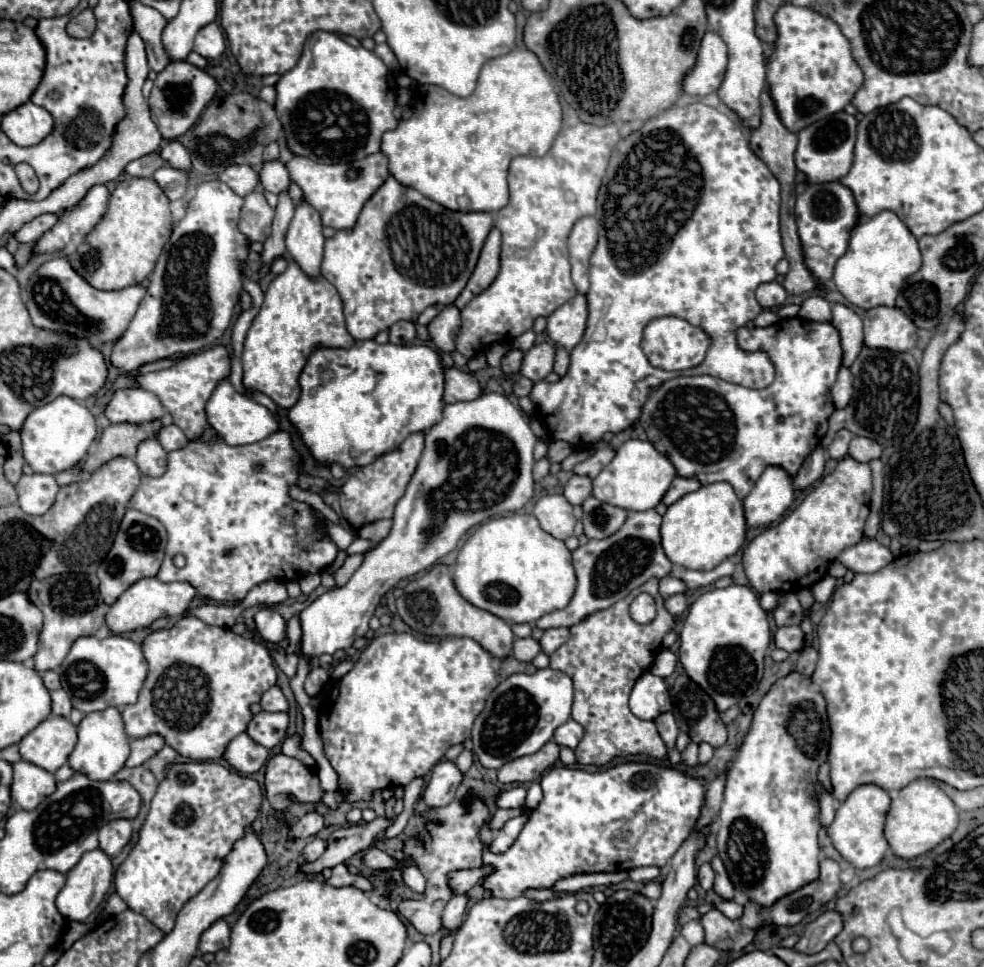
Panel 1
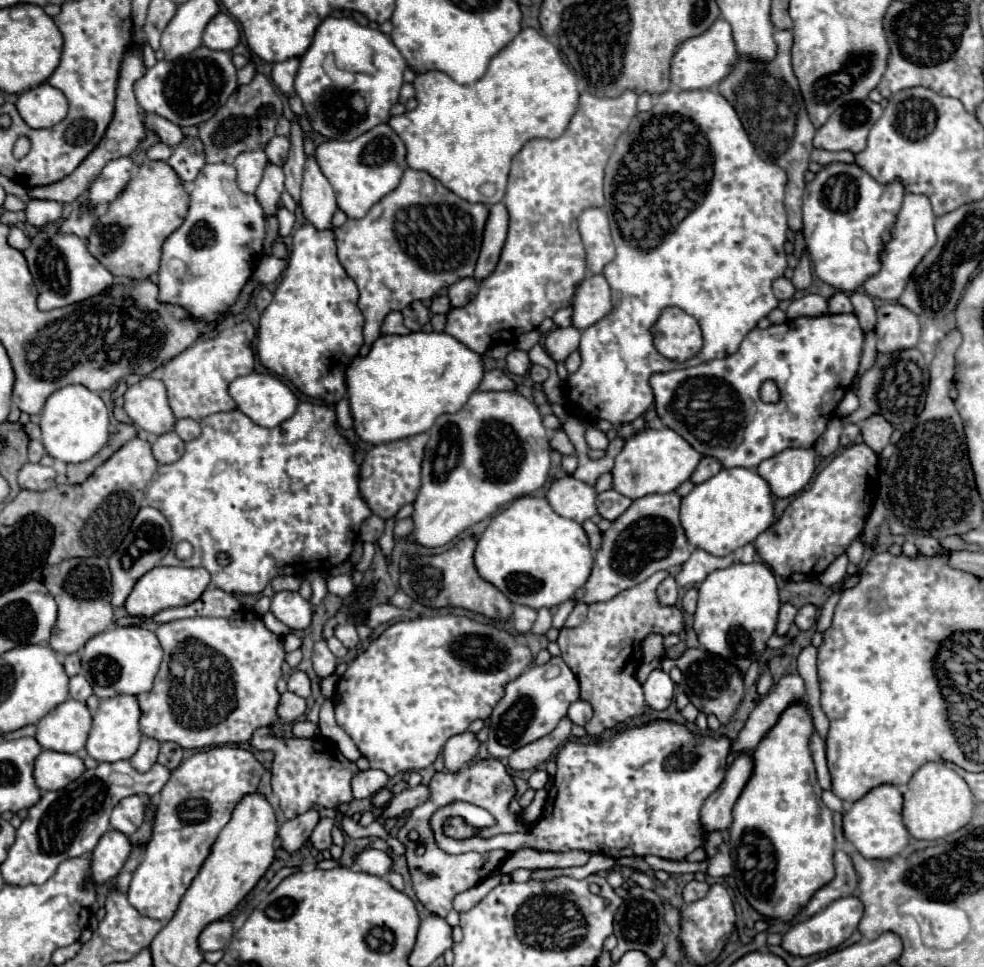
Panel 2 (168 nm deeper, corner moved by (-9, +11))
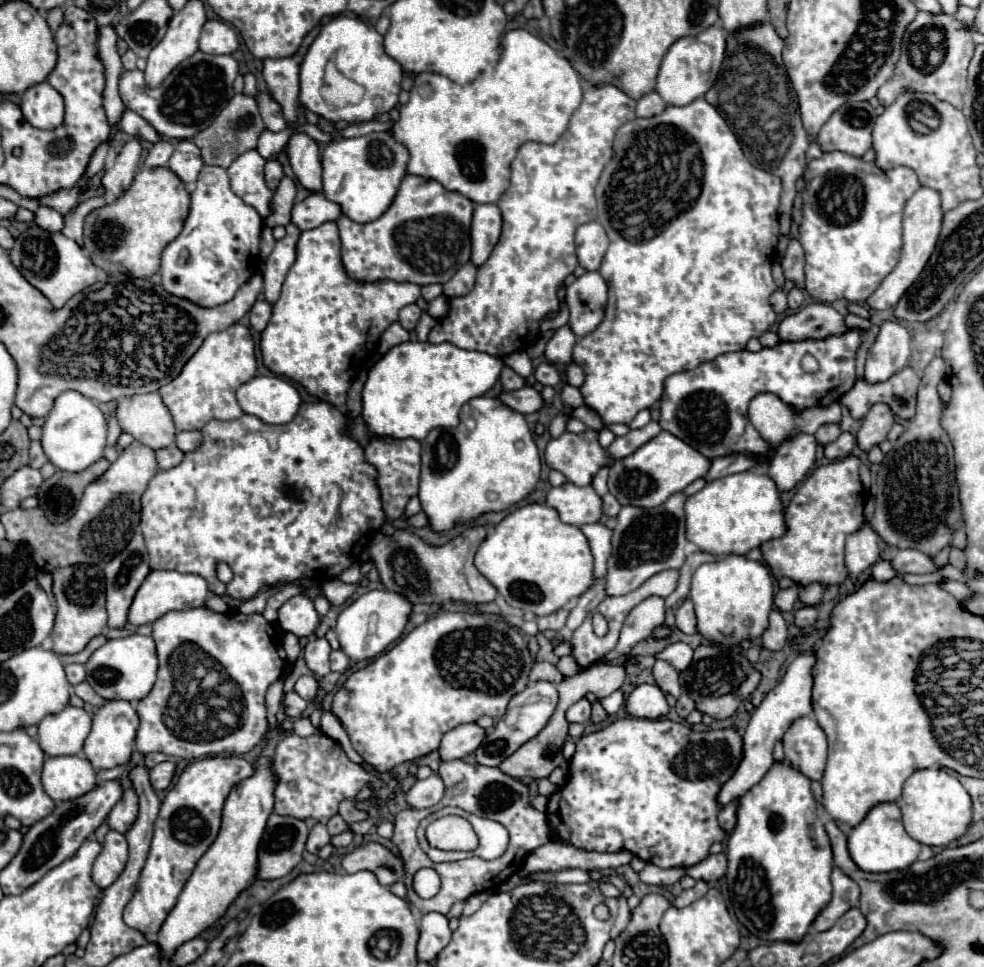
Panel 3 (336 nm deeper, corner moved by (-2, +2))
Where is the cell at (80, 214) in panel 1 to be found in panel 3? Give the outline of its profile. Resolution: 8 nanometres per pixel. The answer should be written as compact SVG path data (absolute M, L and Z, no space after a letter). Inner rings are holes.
M130 139L122 151L118 153L114 165L110 169L106 169L104 177L102 177L102 185L106 191L114 193L116 197L120 197L132 183L136 169L138 169L138 161L142 155L142 147L138 139Z

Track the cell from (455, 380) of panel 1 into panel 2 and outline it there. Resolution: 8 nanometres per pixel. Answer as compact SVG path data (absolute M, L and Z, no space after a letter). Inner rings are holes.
M485 370L483 380L481 380L477 390L481 390L481 392L487 392L487 390L515 390L515 384L501 370Z

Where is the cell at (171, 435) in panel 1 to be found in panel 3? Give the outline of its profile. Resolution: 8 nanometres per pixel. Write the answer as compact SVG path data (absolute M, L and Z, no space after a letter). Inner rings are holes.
M180 431L176 435L176 445L188 453L188 451L194 451L198 445L202 443L202 433L200 431Z

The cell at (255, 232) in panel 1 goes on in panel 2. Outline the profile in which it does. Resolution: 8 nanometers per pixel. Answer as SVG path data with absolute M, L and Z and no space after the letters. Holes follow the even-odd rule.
M267 164L265 174L261 178L261 184L255 192L255 198L259 200L261 208L265 210L265 216L275 216L277 214L277 202L281 200L281 192L285 190L285 176L281 166Z

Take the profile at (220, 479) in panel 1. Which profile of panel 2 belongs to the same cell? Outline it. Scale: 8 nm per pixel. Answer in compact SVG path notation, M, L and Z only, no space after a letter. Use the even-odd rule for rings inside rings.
M303 402L297 406L297 412L289 420L281 422L275 428L261 428L261 426L253 424L239 410L217 412L217 414L203 418L201 420L201 436L185 444L185 454L175 464L159 466L151 484L145 488L145 502L149 506L161 510L173 528L173 546L171 546L169 554L161 560L163 566L203 566L209 570L215 588L221 588L225 592L235 592L235 594L259 594L275 576L305 576L313 570L329 572L333 566L337 566L349 558L353 542L359 536L361 522L367 516L371 516L371 510L367 508L365 500L359 496L357 484L359 484L359 466L353 460L353 450L351 450L349 442L335 428L335 410ZM183 540L187 540L193 546L193 556L189 560L179 560L175 556L175 546ZM219 554L229 556L227 566L219 564Z

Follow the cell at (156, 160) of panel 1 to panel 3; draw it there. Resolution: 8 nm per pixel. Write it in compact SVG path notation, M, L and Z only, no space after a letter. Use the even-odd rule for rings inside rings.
M158 141L152 149L150 149L150 153L146 155L146 167L162 167L162 165L168 165L168 159L170 159L170 155L172 155L172 151L174 151L174 145L170 143L170 141Z

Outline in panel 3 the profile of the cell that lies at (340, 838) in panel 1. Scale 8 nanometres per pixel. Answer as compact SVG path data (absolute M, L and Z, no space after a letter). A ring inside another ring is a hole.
M434 771L428 779L416 781L416 785L406 793L406 801L414 809L424 809L436 805L444 795L444 783Z

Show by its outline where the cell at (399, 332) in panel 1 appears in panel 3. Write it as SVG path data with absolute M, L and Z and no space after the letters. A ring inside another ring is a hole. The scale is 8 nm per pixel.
M412 303L412 305L406 305L402 311L400 311L400 315L398 315L398 323L406 329L406 331L412 331L414 327L416 327L416 323L418 323L418 319L420 319L420 307L416 305L416 303Z

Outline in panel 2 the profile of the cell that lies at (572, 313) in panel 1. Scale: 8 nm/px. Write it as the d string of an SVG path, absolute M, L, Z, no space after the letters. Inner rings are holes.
M587 276L579 286L573 300L573 326L579 330L599 322L611 310L611 294L607 280L599 276Z

